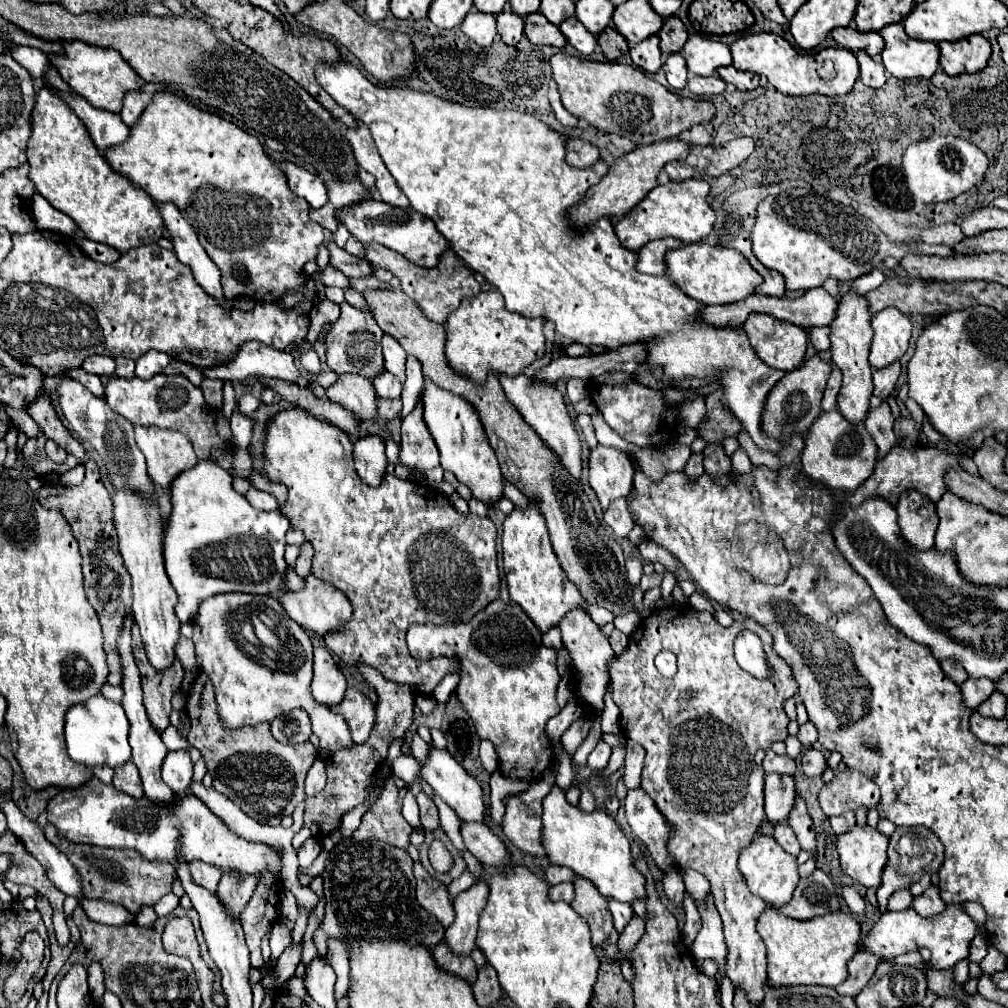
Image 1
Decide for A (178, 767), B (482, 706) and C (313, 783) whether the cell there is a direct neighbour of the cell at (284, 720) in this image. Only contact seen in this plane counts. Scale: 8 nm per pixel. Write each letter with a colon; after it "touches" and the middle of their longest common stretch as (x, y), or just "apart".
A: apart
B: apart
C: apart

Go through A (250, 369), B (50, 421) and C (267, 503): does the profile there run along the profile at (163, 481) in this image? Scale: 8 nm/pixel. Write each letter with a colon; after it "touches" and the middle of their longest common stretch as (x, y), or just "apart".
A: apart
B: apart
C: apart

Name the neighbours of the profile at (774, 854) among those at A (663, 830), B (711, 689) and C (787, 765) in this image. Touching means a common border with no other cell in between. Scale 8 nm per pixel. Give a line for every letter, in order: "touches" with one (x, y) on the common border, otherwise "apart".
A: apart
B: touches (744, 876)
C: apart

